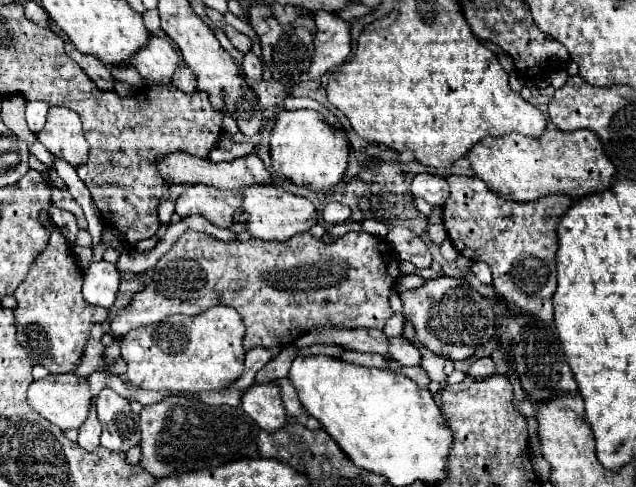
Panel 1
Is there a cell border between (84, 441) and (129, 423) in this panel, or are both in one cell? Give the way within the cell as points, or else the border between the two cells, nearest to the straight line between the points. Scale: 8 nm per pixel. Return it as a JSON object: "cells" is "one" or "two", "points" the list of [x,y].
{"cells":"two","points":[[93,403],[96,406],[96,411],[102,426],[100,445]]}

